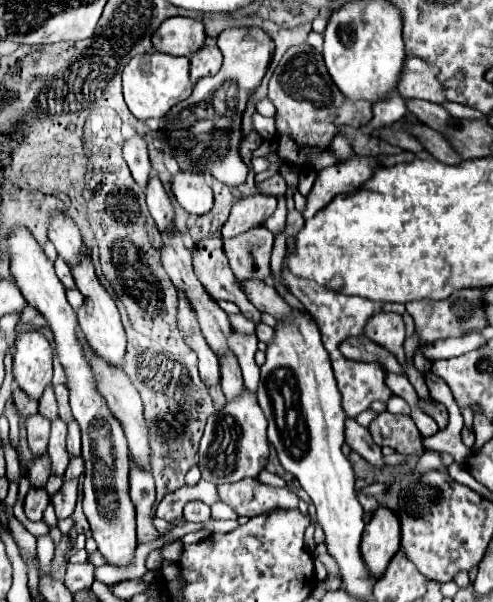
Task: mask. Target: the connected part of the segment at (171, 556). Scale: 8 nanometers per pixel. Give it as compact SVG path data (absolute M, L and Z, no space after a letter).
M178 540L172 544L165 545L161 550L161 555L163 560L177 562L182 551L183 544L180 540Z

